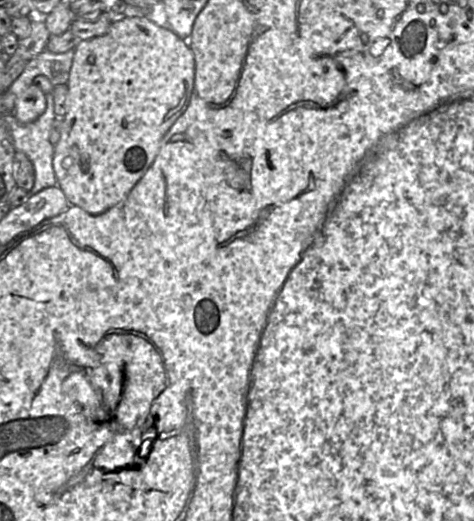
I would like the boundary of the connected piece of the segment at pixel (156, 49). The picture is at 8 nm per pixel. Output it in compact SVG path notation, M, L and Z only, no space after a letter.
M147 16L115 20L104 35L80 41L74 50L75 54L67 82L66 114L63 118L60 140L54 146L53 167L57 178L57 186L65 193L71 206L78 207L89 214L102 214L120 206L129 197L155 161L166 134L187 109L195 80L194 53L188 40L181 39L168 27L162 27L154 23Z

